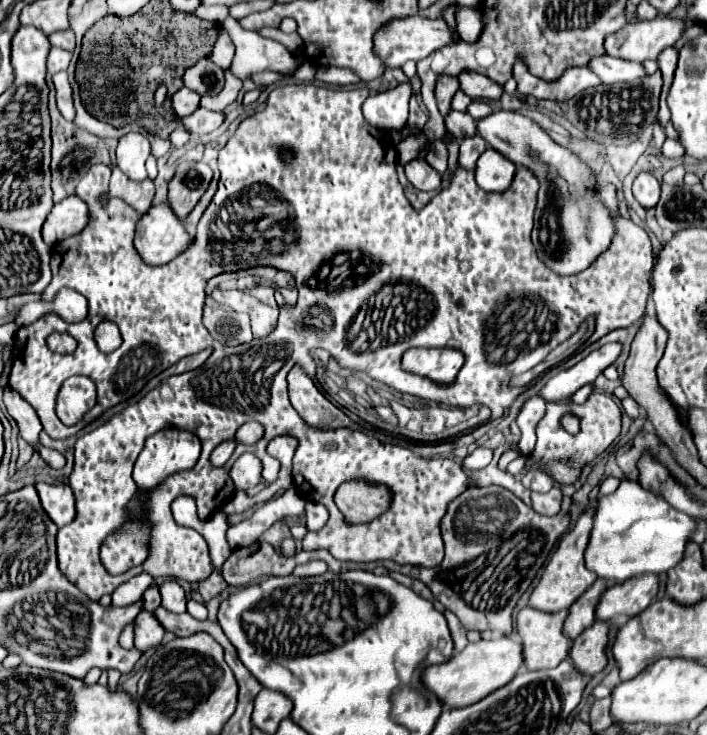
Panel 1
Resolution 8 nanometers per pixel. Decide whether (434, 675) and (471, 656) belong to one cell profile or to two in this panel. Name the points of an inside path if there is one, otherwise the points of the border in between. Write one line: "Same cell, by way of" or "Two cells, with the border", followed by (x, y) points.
Same cell, by way of (452, 667)

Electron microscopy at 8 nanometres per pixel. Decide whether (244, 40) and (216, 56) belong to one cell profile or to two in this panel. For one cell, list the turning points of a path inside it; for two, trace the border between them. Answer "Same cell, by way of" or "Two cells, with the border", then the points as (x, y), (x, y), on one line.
Two cells, with the border (223, 24), (235, 45), (235, 52), (232, 62), (229, 64), (229, 70)

